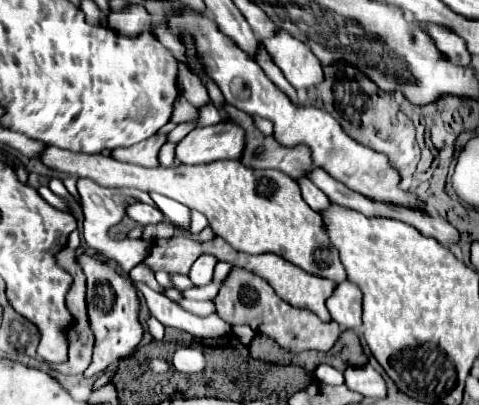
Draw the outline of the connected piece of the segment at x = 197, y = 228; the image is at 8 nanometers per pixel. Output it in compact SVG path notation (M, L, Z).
M190 211L190 231L200 233L204 227L208 227L206 217L202 213L198 213L198 211Z

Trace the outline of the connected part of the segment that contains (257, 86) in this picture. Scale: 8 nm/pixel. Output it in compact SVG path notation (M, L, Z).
M184 9L180 15L170 17L168 27L172 31L190 31L196 39L198 57L204 63L204 69L208 75L216 81L220 91L226 97L226 103L242 109L250 115L260 115L274 123L274 139L286 147L294 147L298 143L310 147L314 167L326 169L334 179L344 183L356 193L362 193L374 201L388 201L398 205L412 205L412 207L424 207L422 203L408 199L406 193L398 187L398 173L390 167L388 157L382 153L376 153L360 143L356 143L352 137L348 137L338 121L330 117L324 109L316 107L300 107L288 99L286 93L282 93L266 75L264 71L254 63L246 51L242 51L230 37L222 35L222 31L216 27L214 21L206 19L204 15Z

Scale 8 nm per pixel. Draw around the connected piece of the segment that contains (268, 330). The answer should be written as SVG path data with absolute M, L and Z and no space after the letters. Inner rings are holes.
M232 269L230 277L224 281L218 295L212 299L216 305L216 313L230 325L250 325L256 333L272 337L284 351L302 353L302 351L328 351L338 335L340 327L334 321L320 321L308 309L296 309L282 301L274 289L262 277L246 271L246 269Z

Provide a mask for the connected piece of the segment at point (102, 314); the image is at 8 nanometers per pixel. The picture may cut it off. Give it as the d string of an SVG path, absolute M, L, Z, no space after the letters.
M84 253L84 255L78 257L78 263L84 269L84 275L88 279L86 301L88 301L88 315L90 315L92 331L94 331L94 337L96 337L94 357L92 357L90 367L84 373L86 377L92 377L92 375L102 373L110 363L130 355L136 349L136 345L140 343L140 339L142 339L142 325L140 325L140 319L138 319L140 303L138 303L138 295L136 295L136 289L134 289L132 281L124 279L104 259L98 259L98 257L92 257L92 255Z

